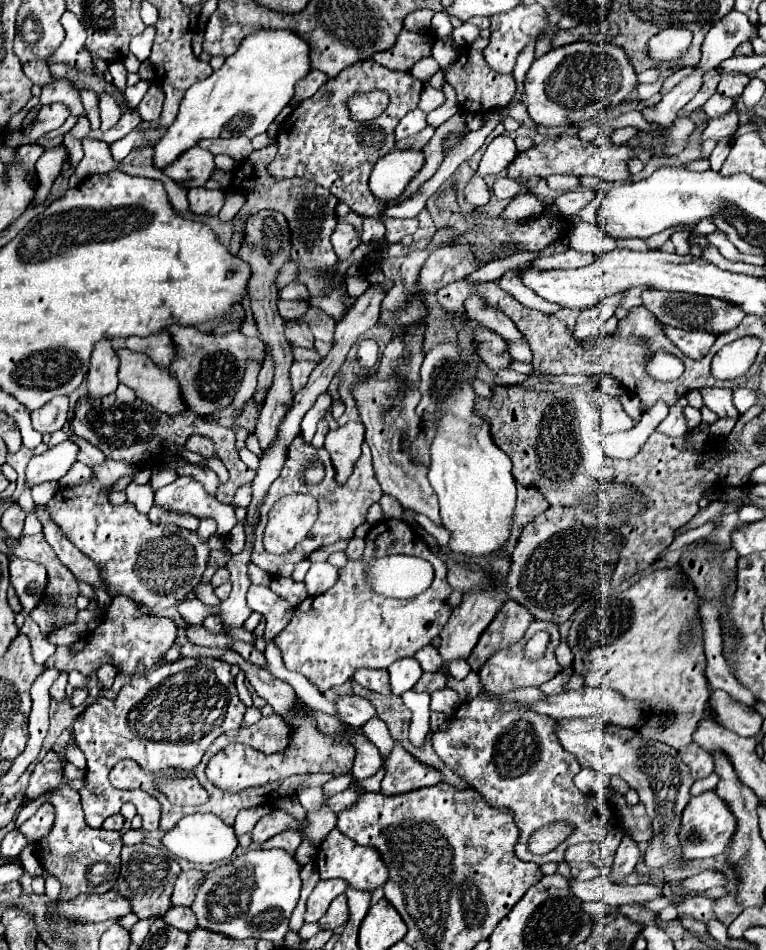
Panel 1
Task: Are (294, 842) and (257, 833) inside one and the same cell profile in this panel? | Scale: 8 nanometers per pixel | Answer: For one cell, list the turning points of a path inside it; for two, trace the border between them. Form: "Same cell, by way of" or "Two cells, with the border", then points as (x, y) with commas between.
Two cells, with the border (261, 847), (264, 842), (285, 832), (287, 829), (296, 829), (300, 832)

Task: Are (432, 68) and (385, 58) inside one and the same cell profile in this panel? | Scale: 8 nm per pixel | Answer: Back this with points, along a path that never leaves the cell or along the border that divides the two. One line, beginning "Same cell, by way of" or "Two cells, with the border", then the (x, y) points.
Two cells, with the border (410, 73), (411, 69), (414, 67), (414, 64), (416, 64), (416, 62), (419, 62), (421, 59), (427, 57), (431, 57)

